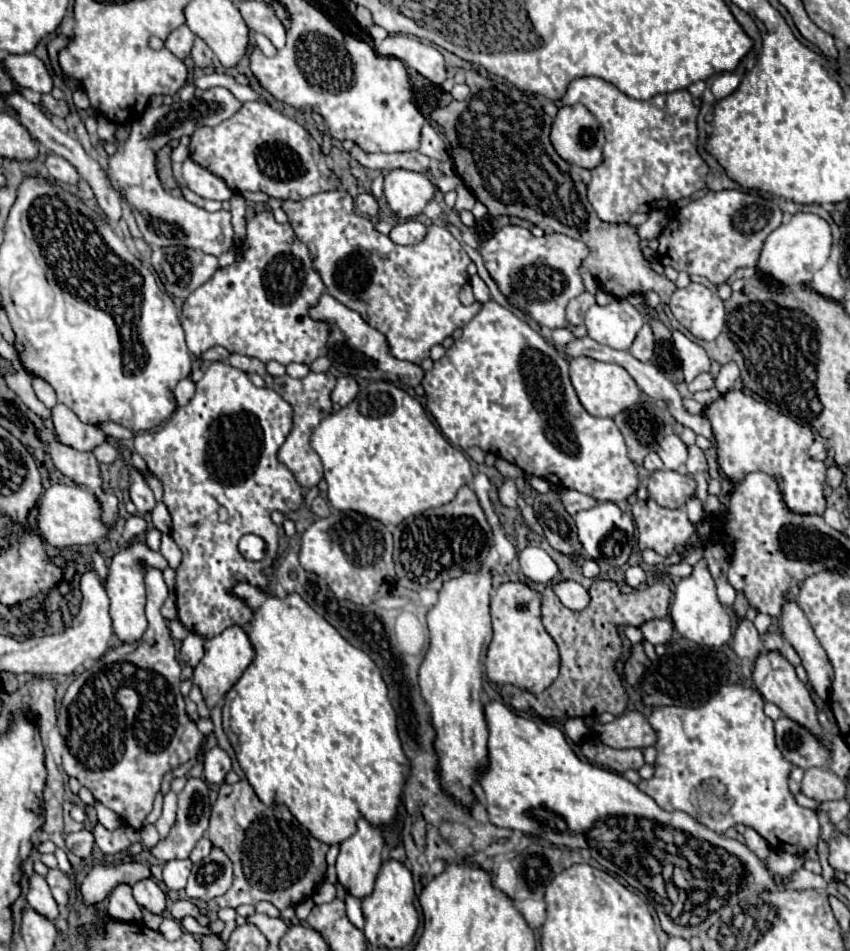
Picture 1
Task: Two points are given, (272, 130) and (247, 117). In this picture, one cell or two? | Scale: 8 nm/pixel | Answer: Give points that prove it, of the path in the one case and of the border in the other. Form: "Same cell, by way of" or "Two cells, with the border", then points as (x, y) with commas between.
Same cell, by way of (259, 125)

